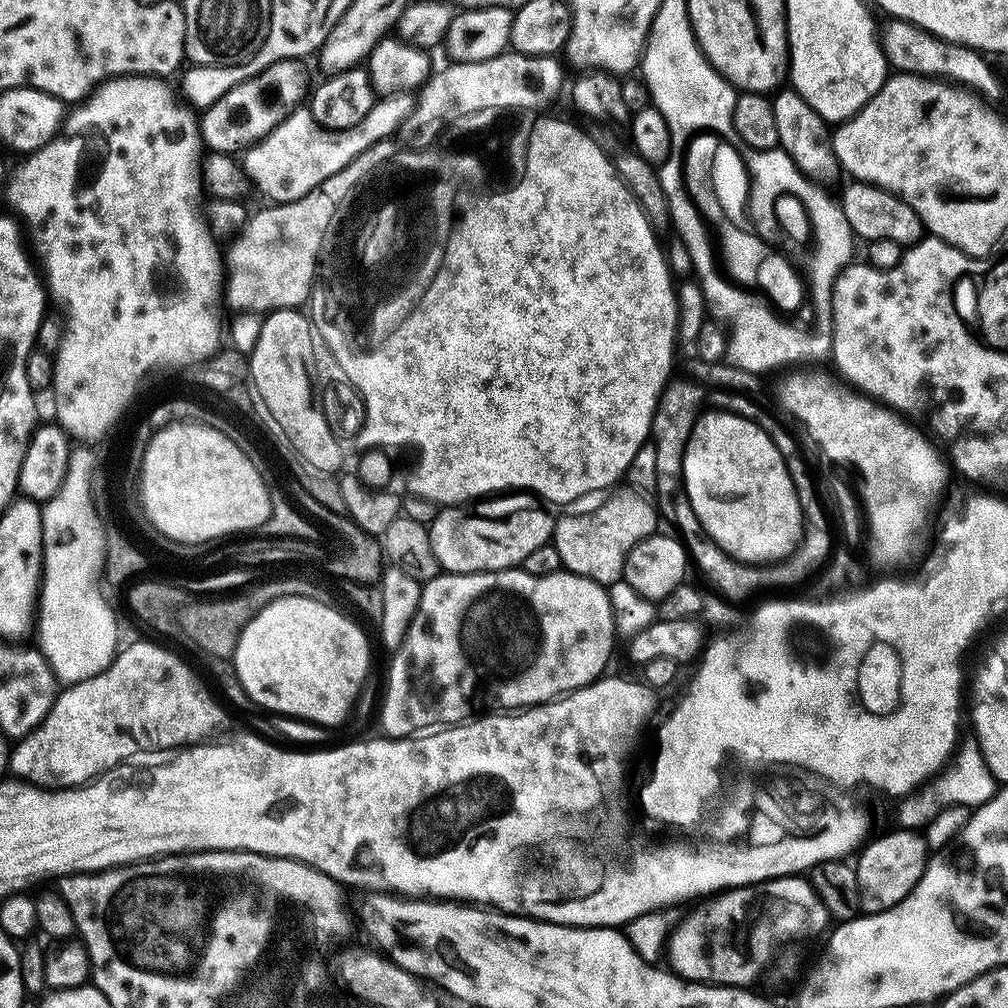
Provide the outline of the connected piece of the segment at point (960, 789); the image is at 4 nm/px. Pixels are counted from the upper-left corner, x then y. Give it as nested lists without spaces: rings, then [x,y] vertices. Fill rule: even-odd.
[[[968,734],[963,739],[961,737],[947,764],[899,801],[898,820],[901,823],[899,825],[906,830],[922,830],[950,806],[977,808],[985,804],[995,795],[998,784],[984,770],[981,760],[975,735]]]

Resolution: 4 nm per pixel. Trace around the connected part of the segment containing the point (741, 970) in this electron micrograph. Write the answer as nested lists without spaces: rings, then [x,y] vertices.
[[[748,887],[729,888],[729,891],[732,896],[727,896],[723,891],[697,903],[697,908],[681,920],[679,917],[678,923],[671,929],[666,943],[666,958],[668,956],[669,962],[672,963],[669,964],[671,971],[683,980],[707,982],[729,988],[742,988],[757,983],[758,977],[748,972],[748,960],[744,960],[744,956],[748,956],[748,952],[744,952],[744,944],[748,944]]]

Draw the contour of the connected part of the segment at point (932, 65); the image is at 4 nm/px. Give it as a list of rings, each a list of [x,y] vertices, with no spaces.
[[[889,19],[889,24],[879,33],[878,39],[884,49],[884,57],[897,73],[909,76],[931,76],[947,78],[957,85],[975,90],[985,98],[993,98],[1000,92],[1000,84],[987,64],[985,57],[979,51],[966,45],[955,44],[954,41],[944,40],[914,25],[906,20]]]

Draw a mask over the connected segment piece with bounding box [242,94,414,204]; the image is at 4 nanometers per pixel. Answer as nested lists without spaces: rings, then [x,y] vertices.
[[[393,94],[373,103],[370,114],[349,128],[324,128],[313,118],[307,107],[291,112],[272,133],[252,145],[242,156],[242,167],[248,178],[266,195],[269,201],[285,204],[294,202],[314,190],[330,174],[338,174],[342,166],[350,166],[358,154],[370,150],[379,140],[395,137],[400,124],[410,113],[414,100],[408,94]]]

